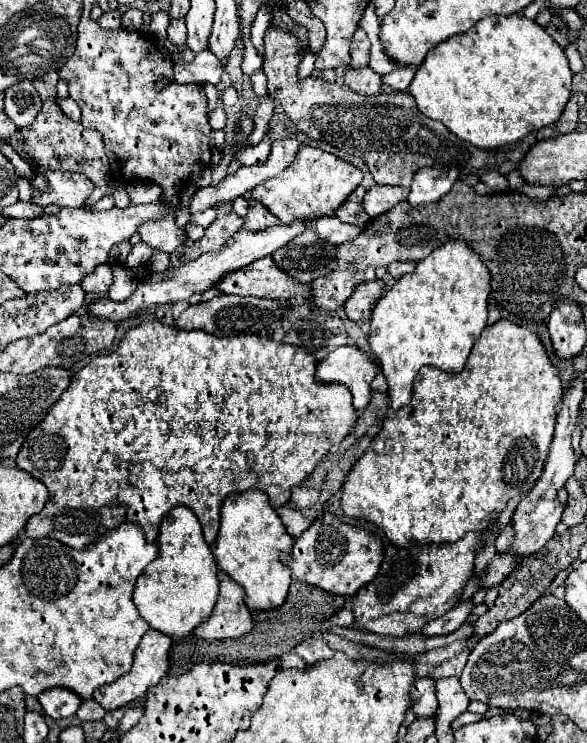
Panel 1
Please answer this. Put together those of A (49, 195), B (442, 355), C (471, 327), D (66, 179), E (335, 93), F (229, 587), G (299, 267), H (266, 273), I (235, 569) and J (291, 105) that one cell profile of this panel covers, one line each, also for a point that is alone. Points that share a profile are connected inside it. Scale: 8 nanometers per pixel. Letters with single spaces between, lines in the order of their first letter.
A D
B C
E J
F
G
H
I

